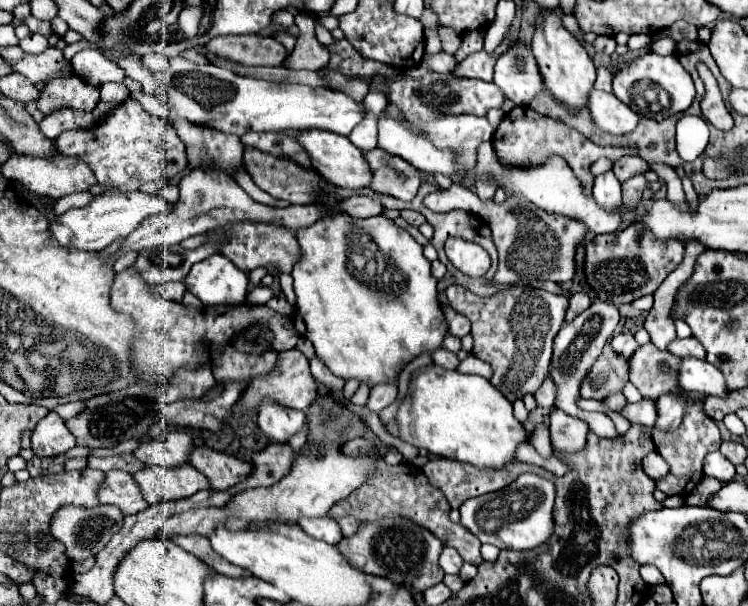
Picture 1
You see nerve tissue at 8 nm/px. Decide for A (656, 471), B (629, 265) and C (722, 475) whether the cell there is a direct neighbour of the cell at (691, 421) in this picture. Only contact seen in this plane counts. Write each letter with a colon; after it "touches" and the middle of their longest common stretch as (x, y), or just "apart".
A: touches (663, 460)
B: apart
C: touches (703, 459)

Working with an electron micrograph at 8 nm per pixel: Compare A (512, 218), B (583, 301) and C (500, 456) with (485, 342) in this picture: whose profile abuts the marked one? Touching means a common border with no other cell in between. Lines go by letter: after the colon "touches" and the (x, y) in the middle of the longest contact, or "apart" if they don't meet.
A: touches (518, 283)
B: touches (566, 310)
C: touches (500, 391)

